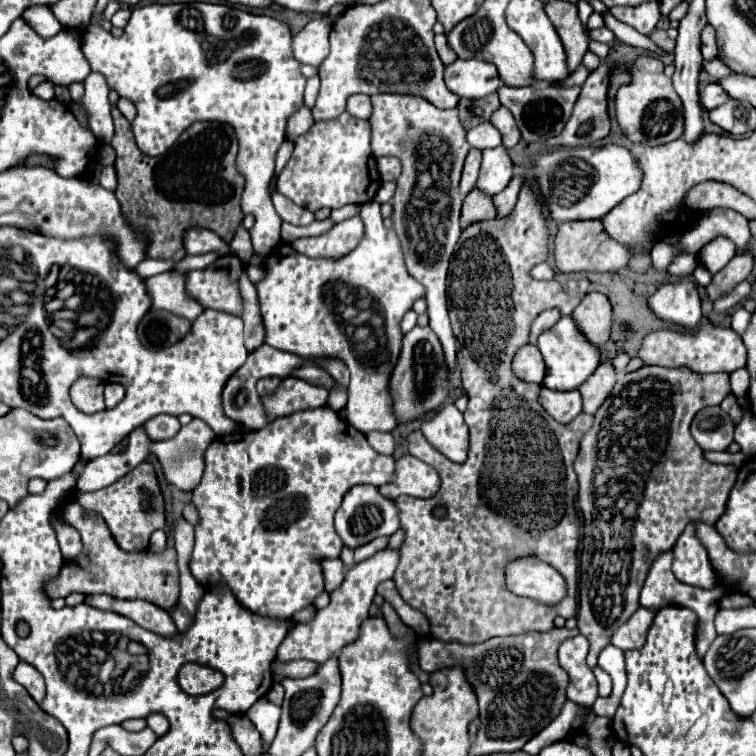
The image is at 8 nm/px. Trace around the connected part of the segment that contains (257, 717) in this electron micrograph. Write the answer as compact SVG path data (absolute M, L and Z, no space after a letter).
M259 699L245 715L251 719L251 723L253 723L253 725L257 727L257 731L261 733L261 741L263 741L261 753L267 753L267 749L269 749L271 741L275 739L275 733L277 733L281 707L277 707L277 705L271 703L269 699Z

